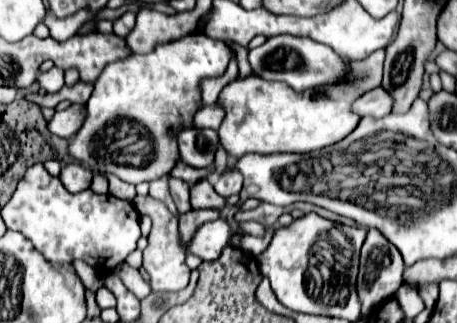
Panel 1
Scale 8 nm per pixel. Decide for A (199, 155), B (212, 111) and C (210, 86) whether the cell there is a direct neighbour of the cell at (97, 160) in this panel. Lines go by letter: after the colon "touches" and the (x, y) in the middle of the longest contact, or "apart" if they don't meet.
A: touches (177, 146)
B: touches (193, 115)
C: touches (209, 77)

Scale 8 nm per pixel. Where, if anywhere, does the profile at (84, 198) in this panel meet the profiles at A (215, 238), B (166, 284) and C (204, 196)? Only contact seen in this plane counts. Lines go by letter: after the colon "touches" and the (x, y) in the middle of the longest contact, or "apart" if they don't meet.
A: apart
B: touches (135, 207)
C: apart

